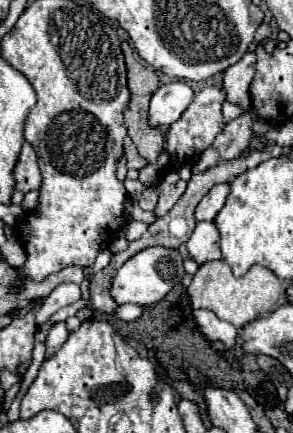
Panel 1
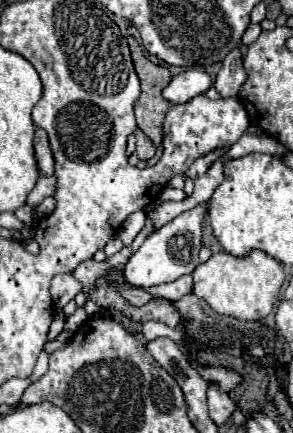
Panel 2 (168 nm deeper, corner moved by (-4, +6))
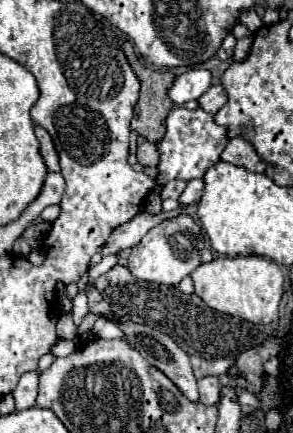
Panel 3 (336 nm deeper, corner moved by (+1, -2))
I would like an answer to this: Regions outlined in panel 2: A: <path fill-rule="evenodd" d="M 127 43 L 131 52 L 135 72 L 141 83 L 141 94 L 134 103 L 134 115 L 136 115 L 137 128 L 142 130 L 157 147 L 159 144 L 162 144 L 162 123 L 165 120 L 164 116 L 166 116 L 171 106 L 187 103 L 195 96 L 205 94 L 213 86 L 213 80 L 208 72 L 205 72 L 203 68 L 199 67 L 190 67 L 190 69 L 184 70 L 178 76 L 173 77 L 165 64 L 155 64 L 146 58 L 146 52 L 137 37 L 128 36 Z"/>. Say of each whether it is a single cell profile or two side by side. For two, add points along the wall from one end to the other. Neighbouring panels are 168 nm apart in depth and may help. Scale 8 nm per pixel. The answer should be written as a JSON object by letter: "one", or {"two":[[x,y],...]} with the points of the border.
{"A":{"two":[[173,77],[161,91],[163,97],[171,105]]}}

